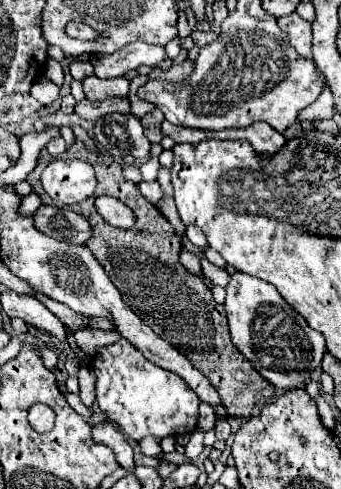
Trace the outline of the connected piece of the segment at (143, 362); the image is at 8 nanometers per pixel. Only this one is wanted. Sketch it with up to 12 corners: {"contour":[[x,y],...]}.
{"contour":[[131,341],[103,347],[97,403],[135,441],[197,427],[199,397]]}

